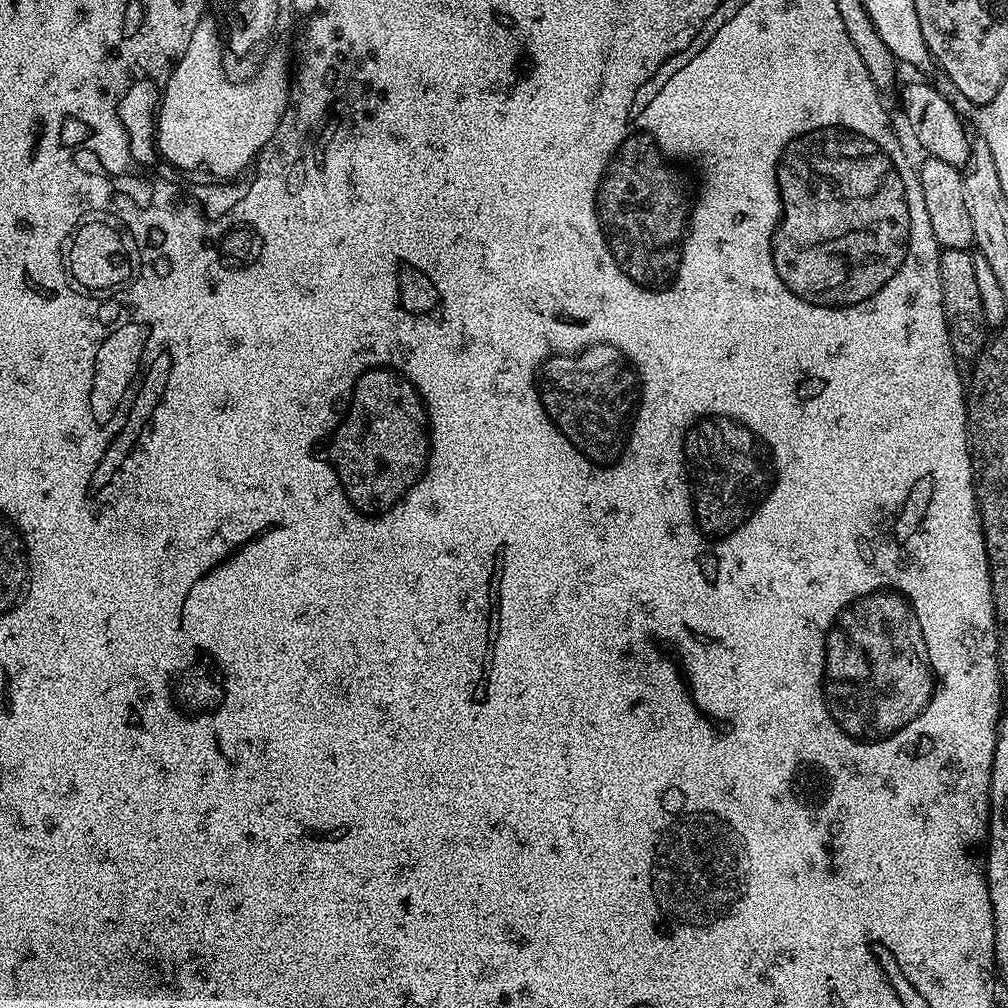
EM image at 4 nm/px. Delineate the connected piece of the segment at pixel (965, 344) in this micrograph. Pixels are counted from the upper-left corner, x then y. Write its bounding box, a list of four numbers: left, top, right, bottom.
[938,249,990,361]

